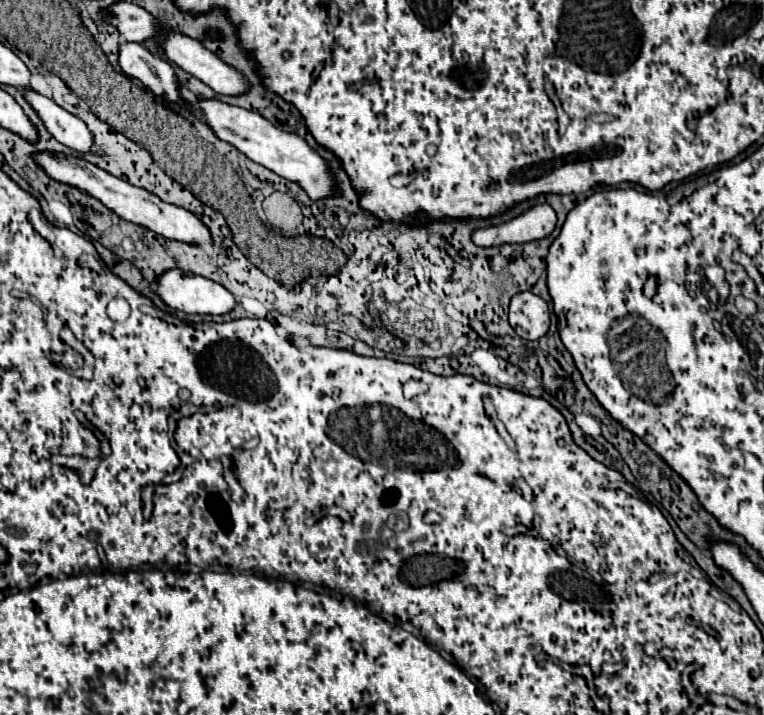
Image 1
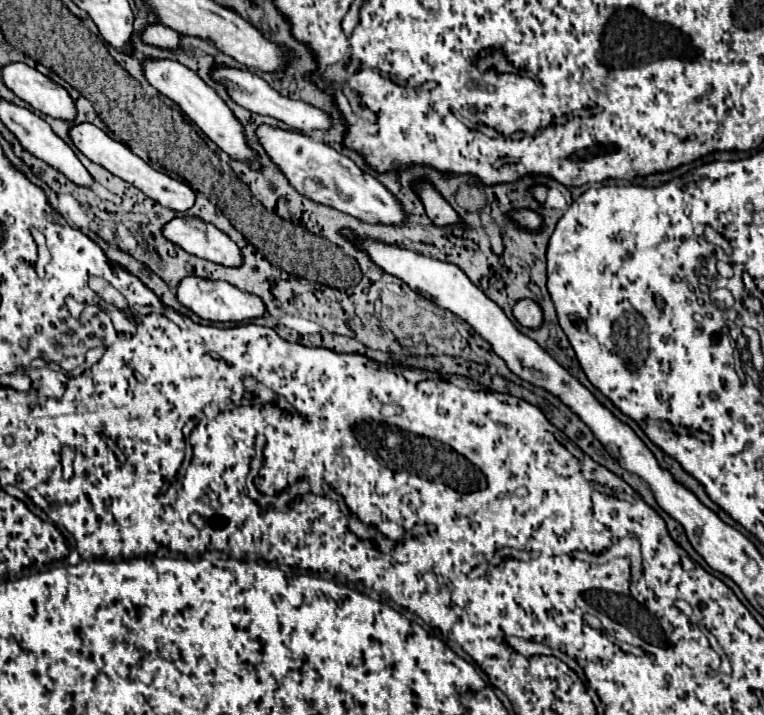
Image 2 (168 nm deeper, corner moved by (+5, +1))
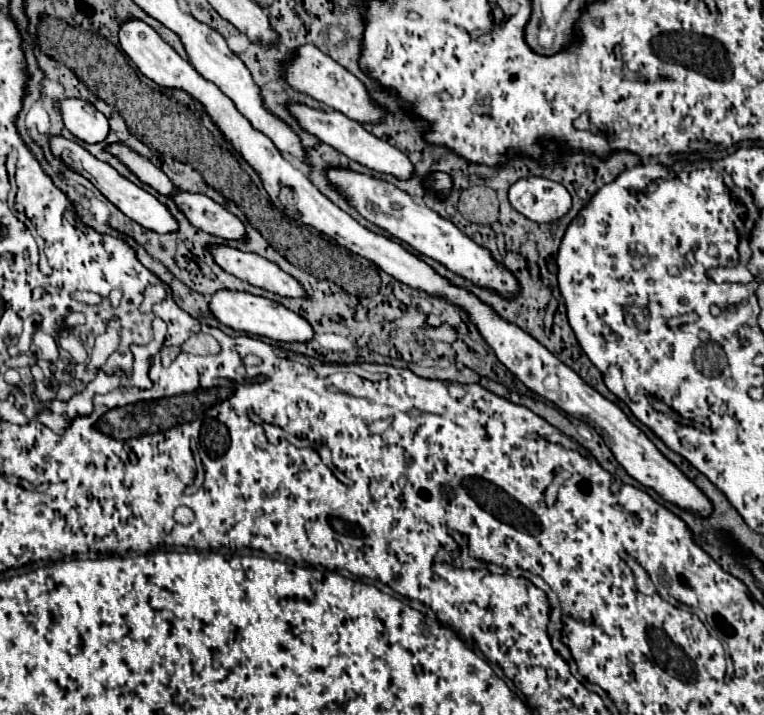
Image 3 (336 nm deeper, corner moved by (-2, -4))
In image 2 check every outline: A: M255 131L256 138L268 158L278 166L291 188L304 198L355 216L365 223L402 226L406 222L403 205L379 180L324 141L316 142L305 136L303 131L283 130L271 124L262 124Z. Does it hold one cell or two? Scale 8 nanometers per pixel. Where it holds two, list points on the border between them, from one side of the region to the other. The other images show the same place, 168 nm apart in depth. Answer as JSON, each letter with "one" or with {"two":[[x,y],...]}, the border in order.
{"A":"one"}

